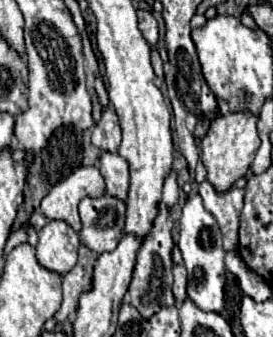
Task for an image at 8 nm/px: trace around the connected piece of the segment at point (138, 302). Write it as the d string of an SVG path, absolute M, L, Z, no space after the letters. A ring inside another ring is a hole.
M161 203L159 205L159 215L153 223L151 233L145 237L139 253L137 253L137 265L135 265L135 277L129 285L127 291L127 303L131 307L135 307L143 319L151 319L161 307L171 307L173 301L173 293L171 293L171 285L173 285L173 275L171 275L171 249L173 249L173 235L171 235L171 219L167 213L167 207Z

